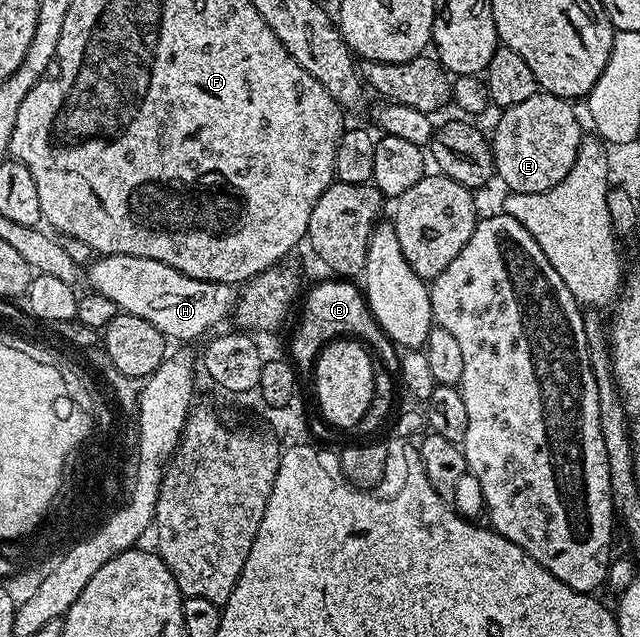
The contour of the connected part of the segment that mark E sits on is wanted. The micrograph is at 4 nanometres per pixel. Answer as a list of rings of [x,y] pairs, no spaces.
[[[539,91],[517,105],[505,107],[491,130],[490,140],[493,149],[495,176],[508,187],[511,194],[523,195],[524,193],[546,192],[568,175],[569,169],[575,164],[576,153],[584,138],[578,117],[573,109],[575,107],[569,100],[564,100],[558,95]]]

